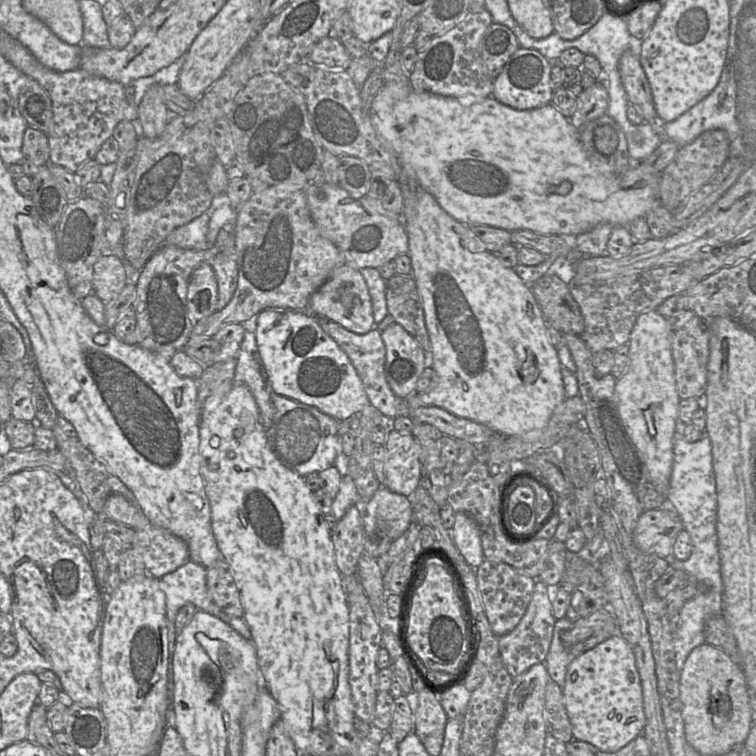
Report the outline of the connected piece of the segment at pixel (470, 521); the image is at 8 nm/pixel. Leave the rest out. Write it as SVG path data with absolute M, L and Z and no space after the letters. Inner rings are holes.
M463 512L455 513L452 539L471 567L477 568L484 561L480 528L471 515Z

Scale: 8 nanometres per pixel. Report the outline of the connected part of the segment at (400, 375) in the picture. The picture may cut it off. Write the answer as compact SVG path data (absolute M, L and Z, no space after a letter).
M395 322L381 332L381 339L386 350L385 379L397 397L406 399L415 392L417 380L425 368L424 350L413 336Z

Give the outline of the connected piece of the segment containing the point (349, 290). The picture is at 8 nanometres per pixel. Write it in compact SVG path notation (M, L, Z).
M344 263L333 270L330 277L310 297L308 312L325 317L356 334L365 334L376 328L371 298L365 280L356 268Z

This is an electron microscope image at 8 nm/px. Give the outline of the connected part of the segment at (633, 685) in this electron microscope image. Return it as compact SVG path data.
M613 635L574 657L562 688L573 739L590 743L606 753L619 751L643 734L646 719L635 655L621 636Z

